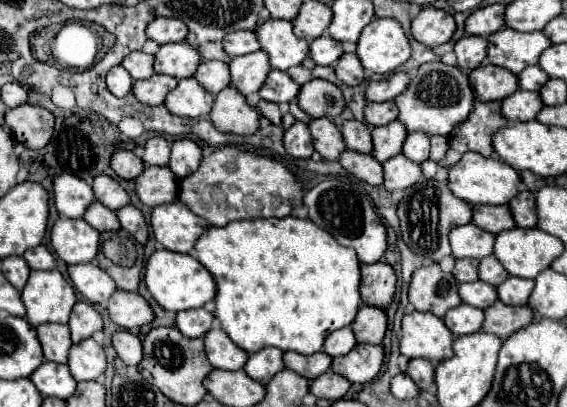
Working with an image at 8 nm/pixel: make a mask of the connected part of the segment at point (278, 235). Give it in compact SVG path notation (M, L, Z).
M285 216L285 218L265 218L265 220L239 220L239 222L229 222L227 226L209 226L207 232L203 236L197 238L191 256L197 258L213 276L215 284L217 284L217 294L215 294L215 318L221 320L223 330L227 332L227 336L245 352L257 352L261 348L267 346L275 346L281 348L283 352L293 350L299 354L315 354L323 348L325 338L333 332L339 330L343 326L349 326L361 306L361 298L359 298L359 260L355 256L355 252L351 252L351 248L343 248L339 242L335 242L335 238L325 232L323 228L315 226L311 220L303 220L303 218L293 218L293 216Z

